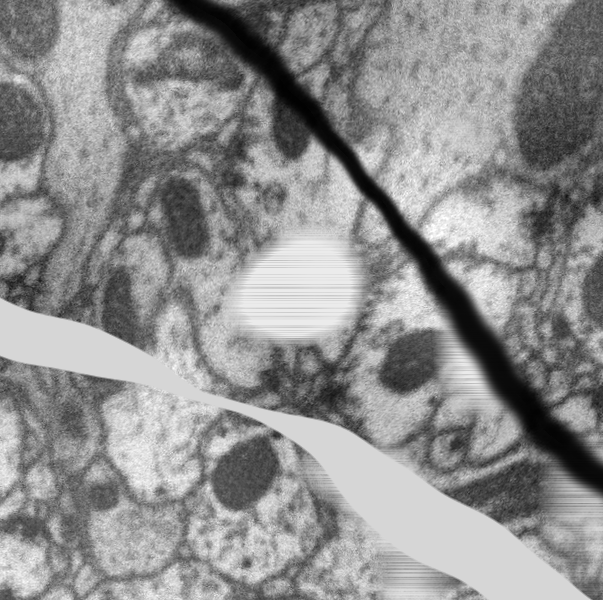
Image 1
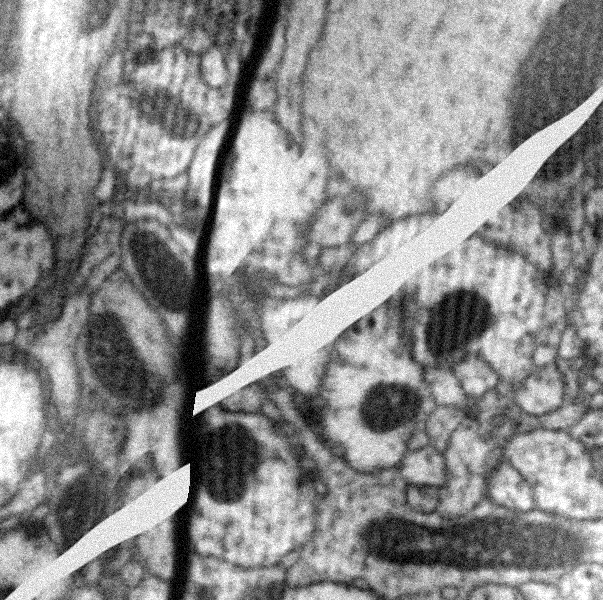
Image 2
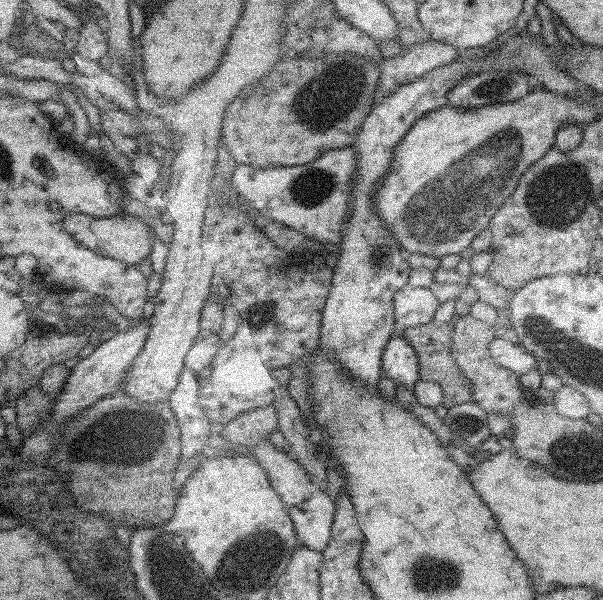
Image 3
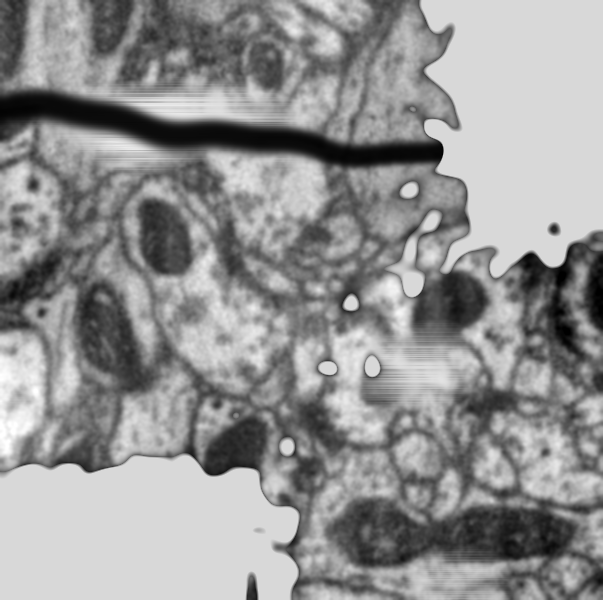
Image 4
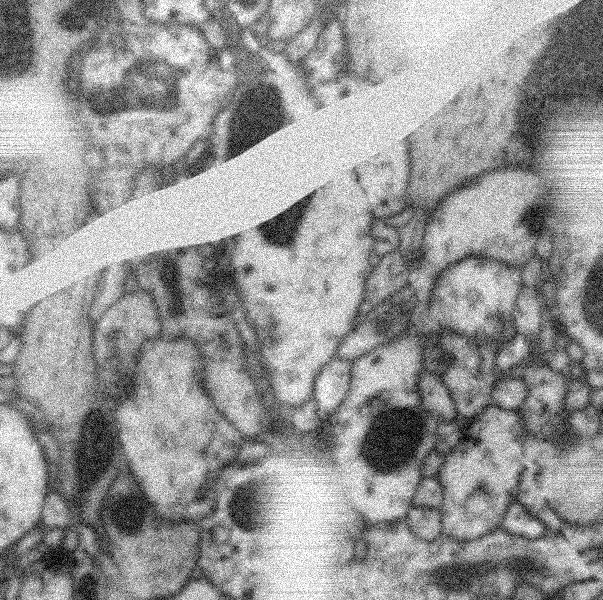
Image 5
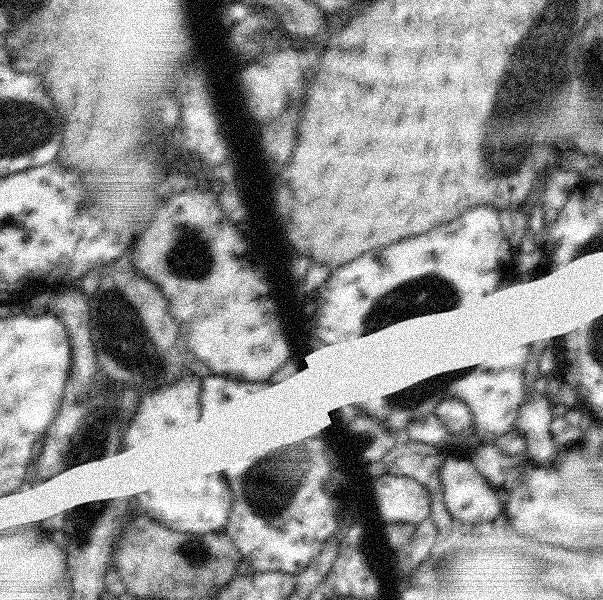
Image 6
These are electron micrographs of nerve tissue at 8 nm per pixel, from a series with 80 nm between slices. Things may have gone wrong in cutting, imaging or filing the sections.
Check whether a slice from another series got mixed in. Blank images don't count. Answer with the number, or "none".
3

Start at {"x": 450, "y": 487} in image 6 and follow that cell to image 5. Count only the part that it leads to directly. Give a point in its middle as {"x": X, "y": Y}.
{"x": 517, "y": 522}

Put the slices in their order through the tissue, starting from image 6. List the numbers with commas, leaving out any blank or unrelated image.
6, 4, 2, 1, 5

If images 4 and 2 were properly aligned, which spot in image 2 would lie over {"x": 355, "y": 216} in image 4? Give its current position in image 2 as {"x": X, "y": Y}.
{"x": 339, "y": 211}

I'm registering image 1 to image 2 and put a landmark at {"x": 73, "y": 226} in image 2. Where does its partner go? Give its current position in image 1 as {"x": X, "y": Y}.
{"x": 97, "y": 190}

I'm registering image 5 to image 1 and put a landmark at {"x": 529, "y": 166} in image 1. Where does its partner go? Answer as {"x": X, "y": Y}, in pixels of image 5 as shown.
{"x": 529, "y": 165}

